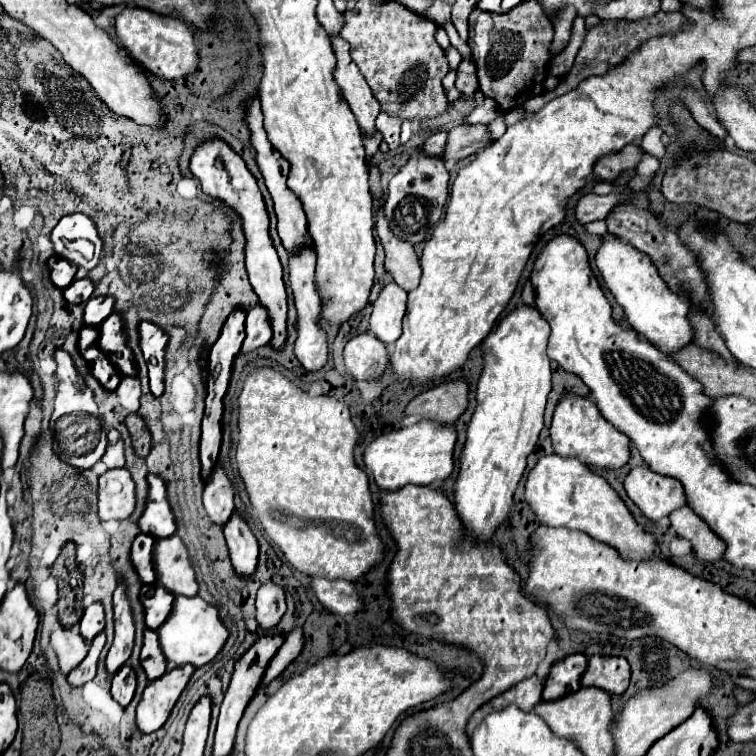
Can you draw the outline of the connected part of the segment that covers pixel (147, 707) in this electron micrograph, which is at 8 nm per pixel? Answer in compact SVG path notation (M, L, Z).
M191 665L175 667L145 687L137 705L137 729L141 733L153 733L163 727L193 671L195 667Z

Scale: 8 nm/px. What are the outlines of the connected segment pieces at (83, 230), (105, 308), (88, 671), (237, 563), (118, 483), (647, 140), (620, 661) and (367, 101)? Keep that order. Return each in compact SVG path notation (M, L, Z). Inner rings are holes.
M73 213L73 215L65 215L51 231L51 243L53 243L53 249L59 257L67 259L69 263L77 265L77 267L85 267L85 269L93 269L97 263L99 263L99 257L101 257L101 239L97 235L97 229L95 229L95 223L83 215L83 213ZM63 239L67 241L75 241L75 239L87 239L95 245L95 257L91 261L83 259L79 253L71 253L65 249L63 245Z
M91 297L85 305L83 323L89 327L97 327L109 315L111 315L111 297Z
M99 633L99 637L95 637L95 641L91 641L91 649L89 649L87 657L79 663L79 667L75 667L67 675L67 681L69 681L71 687L81 687L83 683L87 683L95 677L97 659L99 659L99 653L101 653L103 645L105 645L105 633Z
M235 513L223 531L235 573L243 579L249 579L257 569L257 557L259 557L259 545L255 535L251 533L249 525Z
M111 469L99 477L97 513L101 521L127 519L135 509L135 485L127 469Z
M651 127L647 133L645 133L645 137L643 137L643 141L641 141L641 147L647 151L647 153L653 153L655 157L663 157L663 153L665 153L665 145L661 143L661 135L663 135L663 131L661 131L661 127Z
M589 657L587 671L581 677L583 687L599 687L613 695L623 695L629 685L629 663L625 657Z
M333 37L333 51L337 55L337 69L335 69L335 81L341 87L341 93L345 101L349 103L353 115L357 117L357 123L365 137L373 137L377 133L375 129L375 117L379 115L381 107L377 99L371 95L371 87L359 73L357 65L353 63L349 55L349 45L341 37Z

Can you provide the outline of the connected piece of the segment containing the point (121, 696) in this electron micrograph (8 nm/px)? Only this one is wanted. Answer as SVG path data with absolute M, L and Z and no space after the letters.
M123 665L111 681L111 695L123 709L131 703L133 693L135 693L135 685L137 685L135 671L129 665Z

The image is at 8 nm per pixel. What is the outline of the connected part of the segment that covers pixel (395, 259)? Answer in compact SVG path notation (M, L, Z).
M379 211L379 215L377 215L377 235L379 235L381 245L385 249L385 271L391 273L395 283L401 285L405 291L415 289L421 279L419 257L415 255L411 245L397 239L389 231L389 225L387 225L387 219L383 217L383 211Z

